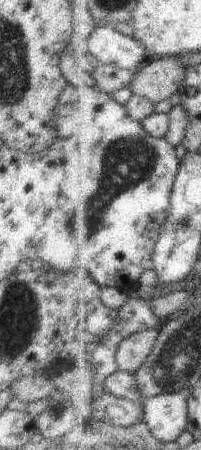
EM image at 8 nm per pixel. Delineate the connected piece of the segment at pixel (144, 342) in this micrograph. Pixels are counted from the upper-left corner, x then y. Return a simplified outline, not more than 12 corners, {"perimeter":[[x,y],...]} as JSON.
{"perimeter":[[159,328],[124,339],[121,369],[137,372],[152,355]]}

